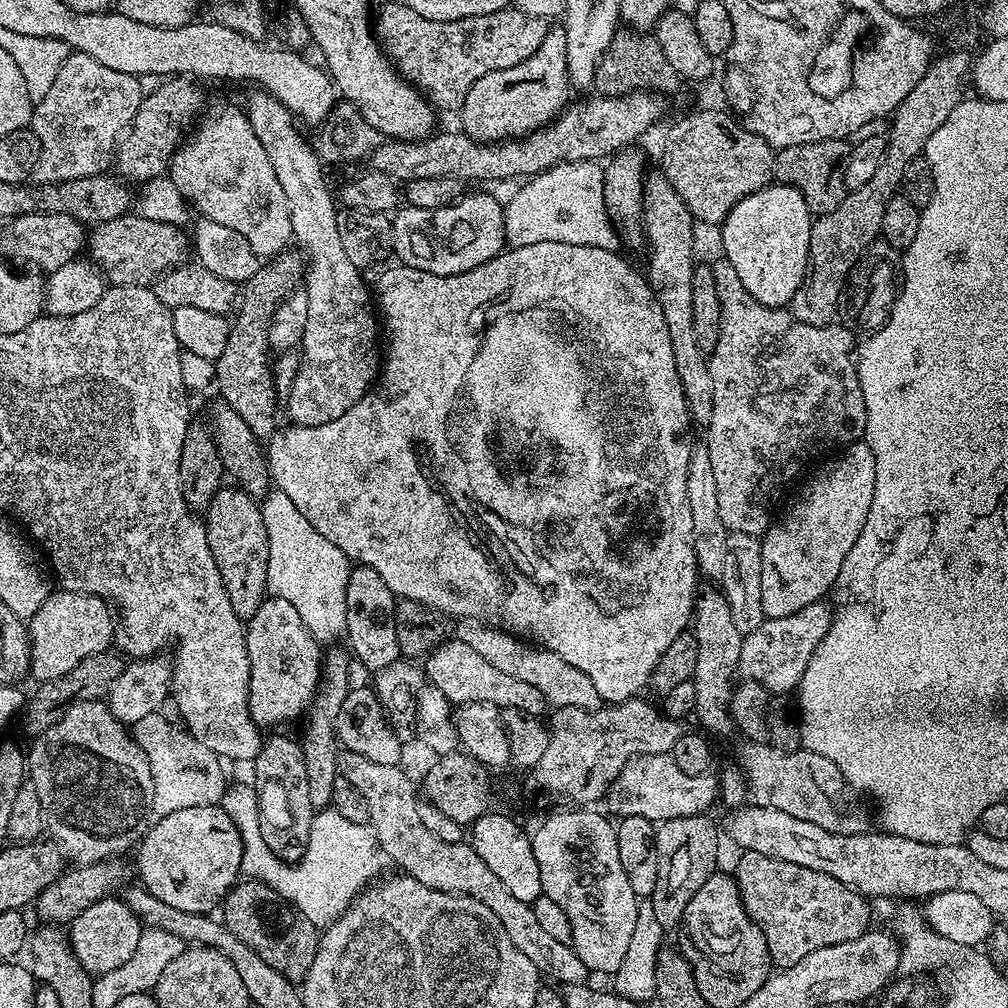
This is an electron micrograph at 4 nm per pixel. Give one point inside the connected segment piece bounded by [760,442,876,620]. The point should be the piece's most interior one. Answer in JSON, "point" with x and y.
{"point":[803,549]}

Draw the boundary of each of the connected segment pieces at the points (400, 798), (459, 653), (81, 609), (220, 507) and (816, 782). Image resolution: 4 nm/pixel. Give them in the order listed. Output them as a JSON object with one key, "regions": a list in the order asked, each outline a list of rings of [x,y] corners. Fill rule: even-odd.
{"regions":[[[[345,751],[338,760],[339,775],[354,782],[354,786],[358,786],[362,793],[362,798],[366,798],[366,806],[370,806],[370,827],[379,851],[391,863],[393,860],[403,875],[414,877],[422,882],[422,886],[443,892],[461,892],[464,896],[473,896],[482,902],[482,906],[494,910],[494,914],[498,914],[498,922],[502,922],[506,934],[510,934],[510,942],[514,942],[522,954],[533,957],[541,973],[549,972],[556,982],[585,983],[590,973],[571,944],[557,942],[544,931],[538,918],[534,918],[532,906],[518,902],[518,898],[506,890],[506,886],[498,879],[498,874],[494,874],[494,870],[490,870],[490,866],[478,858],[471,843],[442,842],[442,838],[434,838],[434,834],[426,830],[426,825],[418,815],[421,801],[418,799],[417,785],[416,788],[412,785],[411,778],[402,769],[403,767],[394,764],[382,766],[382,762],[370,762],[370,758],[362,758],[349,751]]],[[[459,638],[447,640],[437,644],[428,653],[422,664],[422,671],[427,683],[438,686],[438,690],[442,690],[442,694],[446,694],[446,698],[453,705],[459,706],[466,702],[494,702],[494,706],[502,710],[513,708],[539,717],[543,717],[549,711],[548,699],[542,694],[542,690],[530,686],[530,682],[522,682],[519,678],[498,670],[491,662],[486,662],[482,654],[477,654],[474,646],[462,642]]],[[[63,590],[49,591],[46,602],[27,621],[30,644],[30,676],[33,681],[43,682],[70,674],[82,658],[90,658],[113,647],[118,620],[114,608],[101,596]]],[[[221,486],[206,509],[208,541],[210,554],[214,554],[214,562],[222,574],[222,586],[226,586],[230,606],[234,606],[234,614],[247,618],[262,606],[268,592],[268,531],[266,522],[262,522],[260,504],[240,487],[228,487]]],[[[753,740],[741,745],[738,767],[744,773],[746,792],[751,803],[766,806],[770,810],[782,810],[794,818],[815,822],[834,833],[858,834],[869,831],[867,806],[852,801],[853,793],[844,780],[842,770],[838,770],[830,758],[822,758],[822,754],[807,750],[774,750],[768,743],[759,744]]]]}

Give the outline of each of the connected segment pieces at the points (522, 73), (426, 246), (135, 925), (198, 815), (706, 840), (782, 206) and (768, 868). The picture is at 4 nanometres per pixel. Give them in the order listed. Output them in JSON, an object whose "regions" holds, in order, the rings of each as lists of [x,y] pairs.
{"regions":[[[[552,26],[542,40],[542,46],[538,46],[538,50],[534,50],[526,62],[510,66],[510,70],[486,74],[486,78],[478,78],[478,82],[470,86],[464,105],[458,110],[459,127],[479,144],[498,144],[502,140],[529,136],[551,124],[568,107],[568,88],[566,34],[563,27]]],[[[476,192],[473,196],[461,195],[454,204],[447,204],[445,208],[426,210],[425,208],[401,207],[391,217],[392,222],[392,252],[397,256],[400,264],[405,264],[418,270],[426,270],[430,274],[439,276],[453,276],[474,270],[482,266],[490,258],[494,258],[505,251],[504,239],[504,210],[505,205],[499,204],[492,196],[484,192]]],[[[110,895],[94,902],[90,910],[82,910],[82,914],[67,925],[66,931],[78,962],[82,962],[84,969],[93,977],[98,977],[110,970],[118,970],[122,962],[130,959],[130,954],[134,954],[138,947],[141,927],[134,910],[130,910],[122,898]]],[[[207,804],[159,817],[145,831],[135,852],[139,883],[154,898],[177,910],[208,914],[223,901],[241,875],[244,840],[223,808]]],[[[711,815],[686,816],[684,818],[670,818],[663,821],[656,829],[656,849],[658,850],[658,882],[654,886],[650,897],[654,906],[654,915],[664,929],[672,930],[679,925],[682,917],[686,914],[686,906],[690,906],[690,898],[698,894],[702,882],[710,878],[717,871],[716,859],[720,856],[720,836],[718,824],[711,820]]],[[[779,182],[742,198],[719,225],[723,259],[734,266],[742,286],[771,308],[791,305],[794,294],[808,275],[808,251],[813,214],[797,188]]],[[[744,852],[741,857],[734,869],[736,885],[746,906],[746,914],[750,914],[752,921],[764,930],[766,946],[772,955],[772,963],[777,969],[789,968],[794,966],[794,962],[802,962],[806,954],[814,950],[822,950],[822,946],[850,942],[869,931],[869,901],[850,886],[838,882],[838,878],[830,878],[830,874],[822,874],[818,870],[798,866],[794,862],[782,862],[782,858],[757,852]]]]}

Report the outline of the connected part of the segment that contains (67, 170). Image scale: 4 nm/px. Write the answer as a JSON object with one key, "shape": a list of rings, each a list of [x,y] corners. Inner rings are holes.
{"shape":[[[69,51],[46,98],[35,101],[32,109],[30,127],[40,143],[35,183],[62,184],[107,173],[124,133],[140,109],[140,84],[137,77],[94,62],[90,54]]]}

